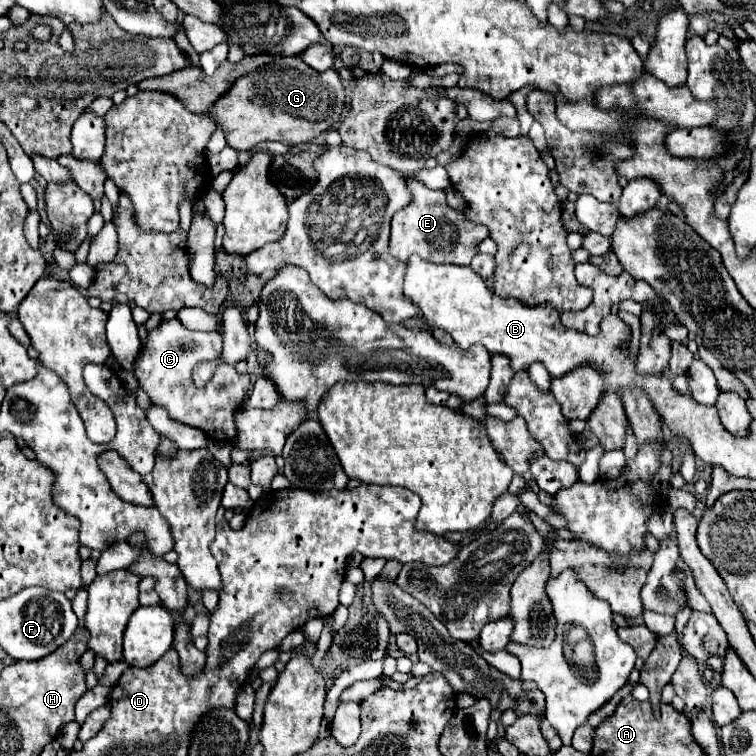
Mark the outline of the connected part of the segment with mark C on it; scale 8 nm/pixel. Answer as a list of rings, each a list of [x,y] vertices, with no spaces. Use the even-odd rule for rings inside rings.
[[[178,318],[166,320],[154,330],[148,332],[144,346],[134,362],[134,376],[138,378],[142,390],[150,400],[164,406],[170,418],[180,420],[188,426],[200,428],[208,436],[228,442],[236,438],[234,414],[242,398],[250,390],[250,374],[236,372],[234,366],[222,364],[210,378],[204,388],[194,386],[192,368],[202,360],[216,360],[222,352],[222,334],[220,332],[192,332],[182,326]]]

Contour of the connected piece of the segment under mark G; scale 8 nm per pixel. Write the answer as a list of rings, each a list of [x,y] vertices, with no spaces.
[[[290,56],[276,58],[276,62],[238,78],[232,90],[214,104],[210,116],[222,126],[228,146],[252,150],[266,140],[278,140],[288,146],[312,142],[340,122],[344,104],[346,92],[336,70],[316,72],[298,56]]]

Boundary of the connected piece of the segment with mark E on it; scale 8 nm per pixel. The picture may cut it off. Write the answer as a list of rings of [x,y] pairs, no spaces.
[[[424,188],[422,194],[414,196],[410,206],[406,206],[404,210],[394,214],[394,218],[392,218],[392,236],[390,236],[390,254],[396,256],[402,262],[408,262],[408,258],[412,254],[418,254],[428,262],[450,262],[450,264],[468,266],[470,260],[478,254],[478,244],[484,238],[488,238],[488,228],[486,226],[474,224],[474,222],[466,220],[460,212],[452,210],[444,200],[444,192],[432,192],[432,190]]]

